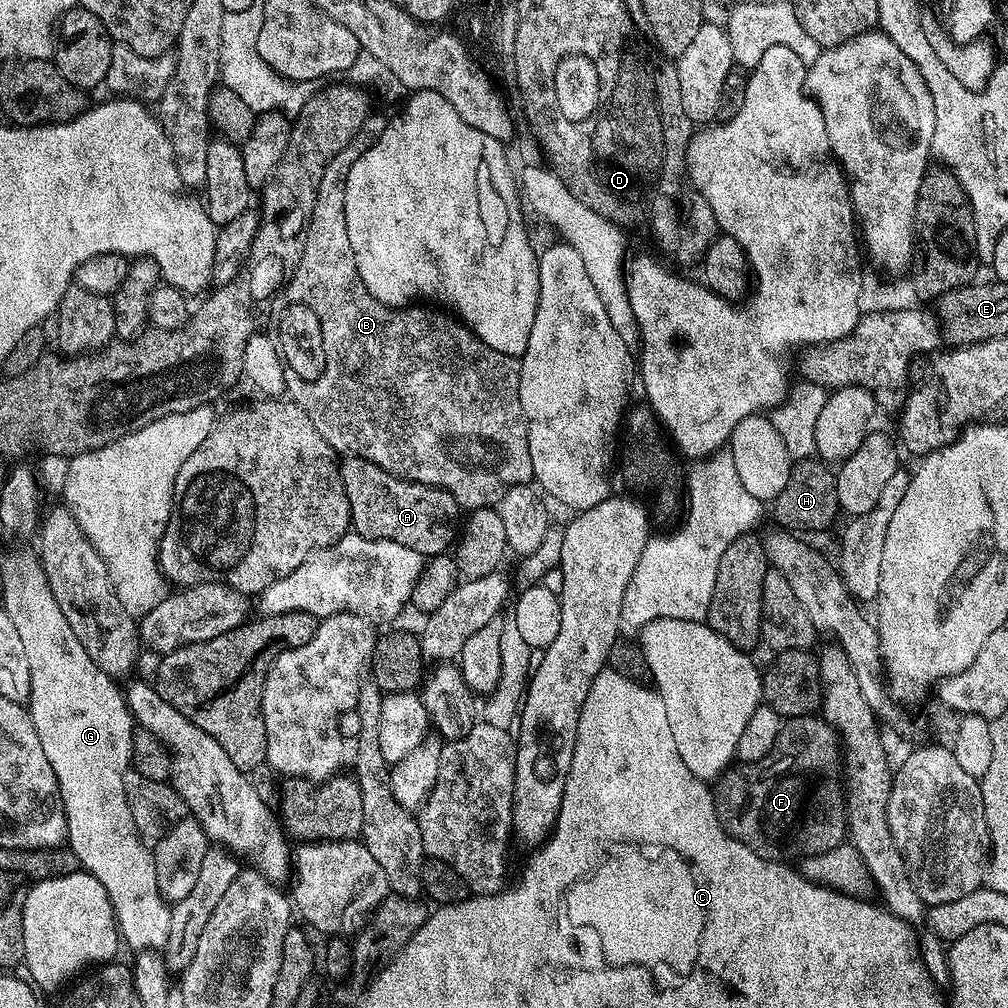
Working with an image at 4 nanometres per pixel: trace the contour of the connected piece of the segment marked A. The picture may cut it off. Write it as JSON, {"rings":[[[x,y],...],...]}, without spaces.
{"rings":[[[345,455],[340,477],[350,502],[351,527],[355,535],[364,536],[367,540],[389,540],[413,554],[424,555],[424,558],[447,553],[453,547],[462,520],[462,509],[446,490],[404,480],[382,470],[374,462],[363,460],[361,456]]]}

